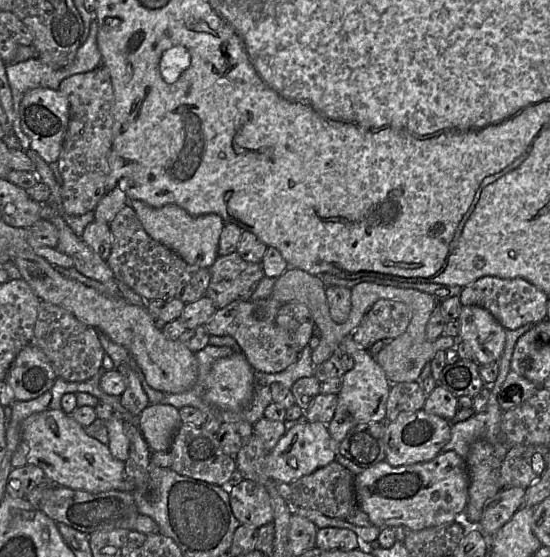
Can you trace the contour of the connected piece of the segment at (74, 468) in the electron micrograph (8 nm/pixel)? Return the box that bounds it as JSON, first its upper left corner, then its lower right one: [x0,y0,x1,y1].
[21,409,125,493]

